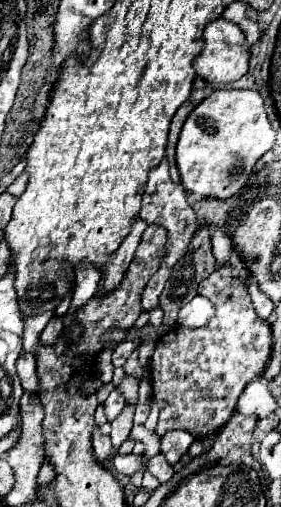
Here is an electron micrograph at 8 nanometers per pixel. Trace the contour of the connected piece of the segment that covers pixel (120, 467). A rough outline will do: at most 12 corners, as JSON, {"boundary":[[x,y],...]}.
{"boundary":[[117,455],[113,467],[121,475],[147,469],[139,455]]}

